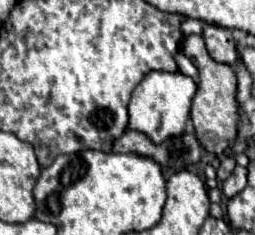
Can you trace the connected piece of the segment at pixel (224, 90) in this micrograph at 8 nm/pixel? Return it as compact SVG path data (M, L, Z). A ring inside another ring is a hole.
M189 35L183 45L185 57L199 69L197 93L193 97L191 121L195 125L195 133L199 143L213 155L223 155L229 143L237 137L237 121L239 121L239 103L237 103L237 77L231 65L223 65L211 59L205 49L205 41L201 35Z

